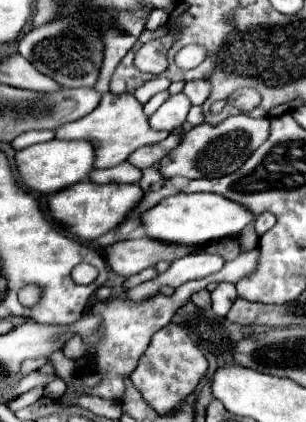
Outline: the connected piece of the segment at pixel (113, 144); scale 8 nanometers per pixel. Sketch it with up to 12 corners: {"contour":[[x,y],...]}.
{"contour":[[103,94],[99,106],[55,130],[87,140],[93,168],[111,168],[169,132],[151,130],[133,94]]}

